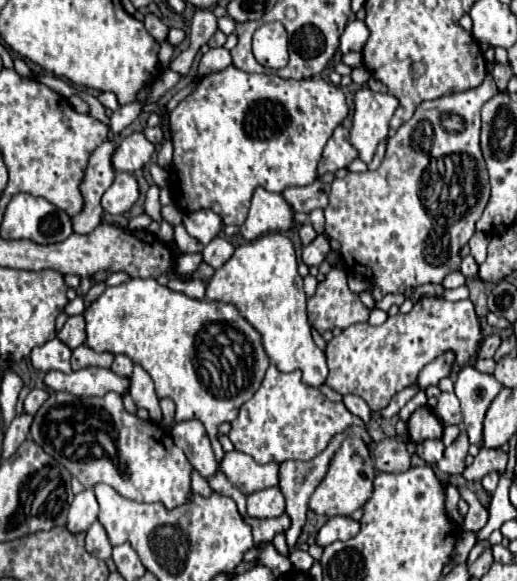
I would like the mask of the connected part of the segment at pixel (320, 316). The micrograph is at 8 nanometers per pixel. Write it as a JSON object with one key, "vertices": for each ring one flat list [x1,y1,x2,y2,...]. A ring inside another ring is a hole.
{"vertices":[[331,268,325,280,317,284,317,292,307,300,307,314,311,328,323,334,325,330,367,322,371,308,367,308,359,296,349,290,345,272]]}

